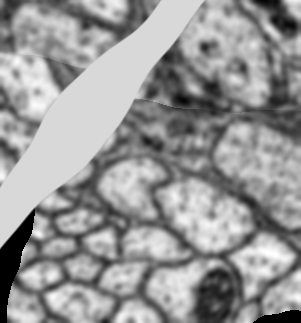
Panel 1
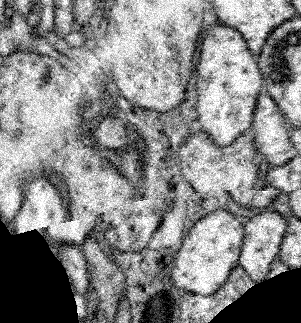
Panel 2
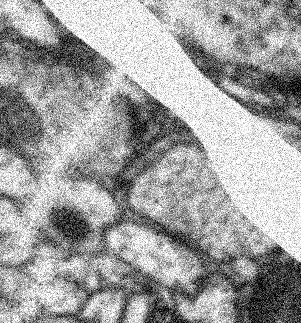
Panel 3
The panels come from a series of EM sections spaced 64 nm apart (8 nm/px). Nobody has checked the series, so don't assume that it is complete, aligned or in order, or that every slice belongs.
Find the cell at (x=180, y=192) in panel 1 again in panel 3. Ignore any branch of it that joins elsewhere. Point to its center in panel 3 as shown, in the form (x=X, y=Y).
(x=145, y=252)

